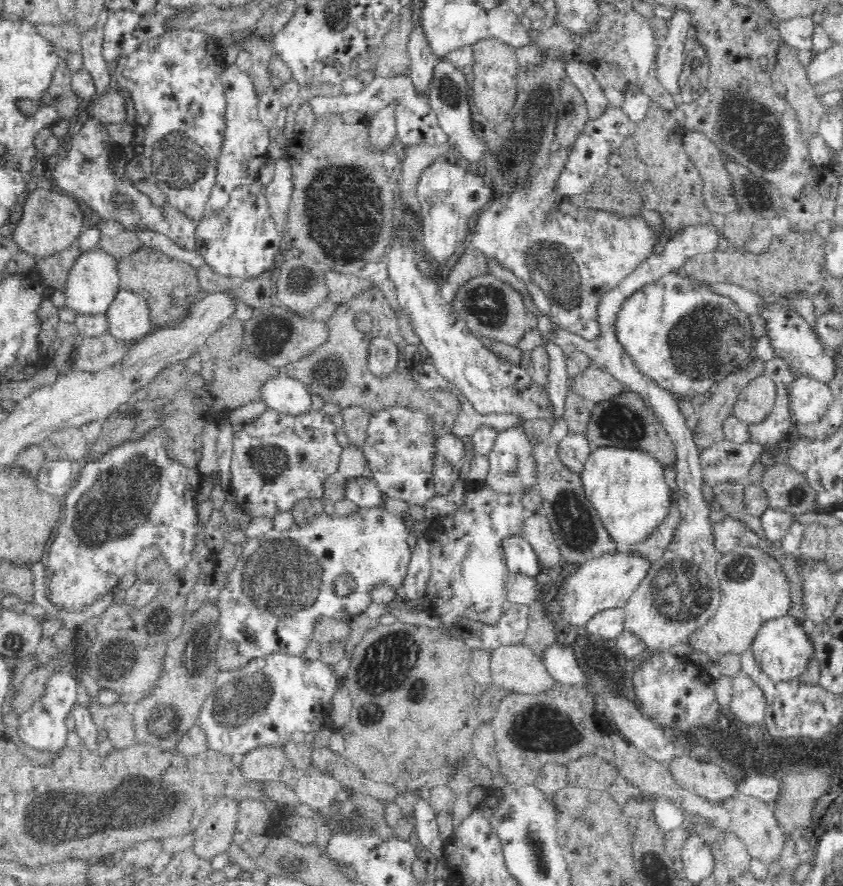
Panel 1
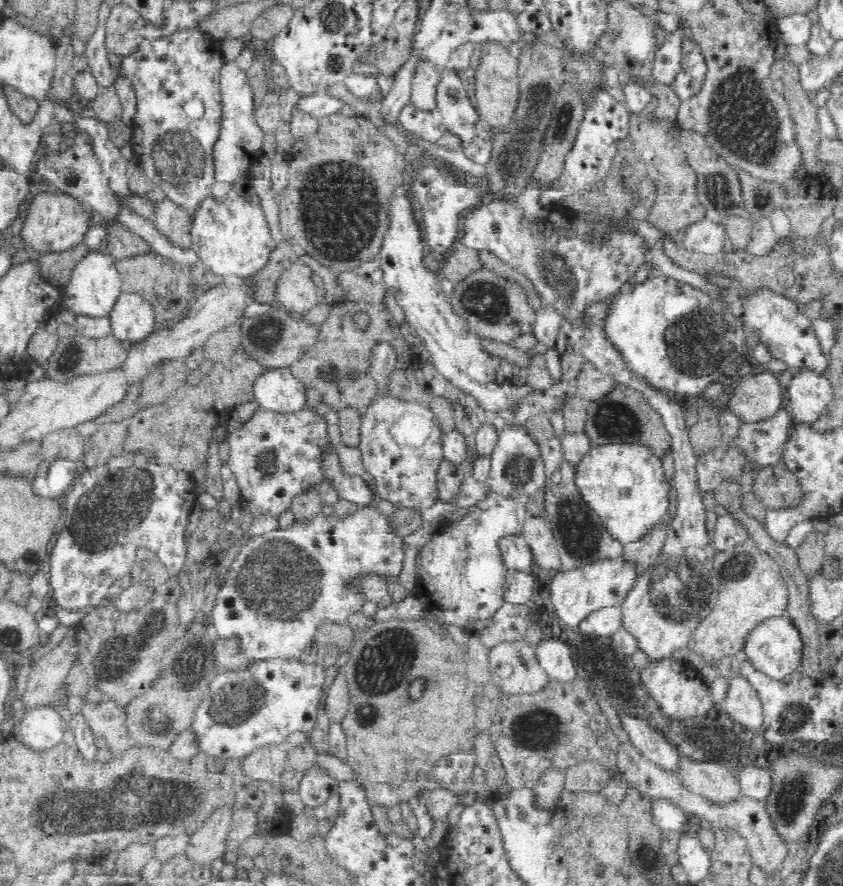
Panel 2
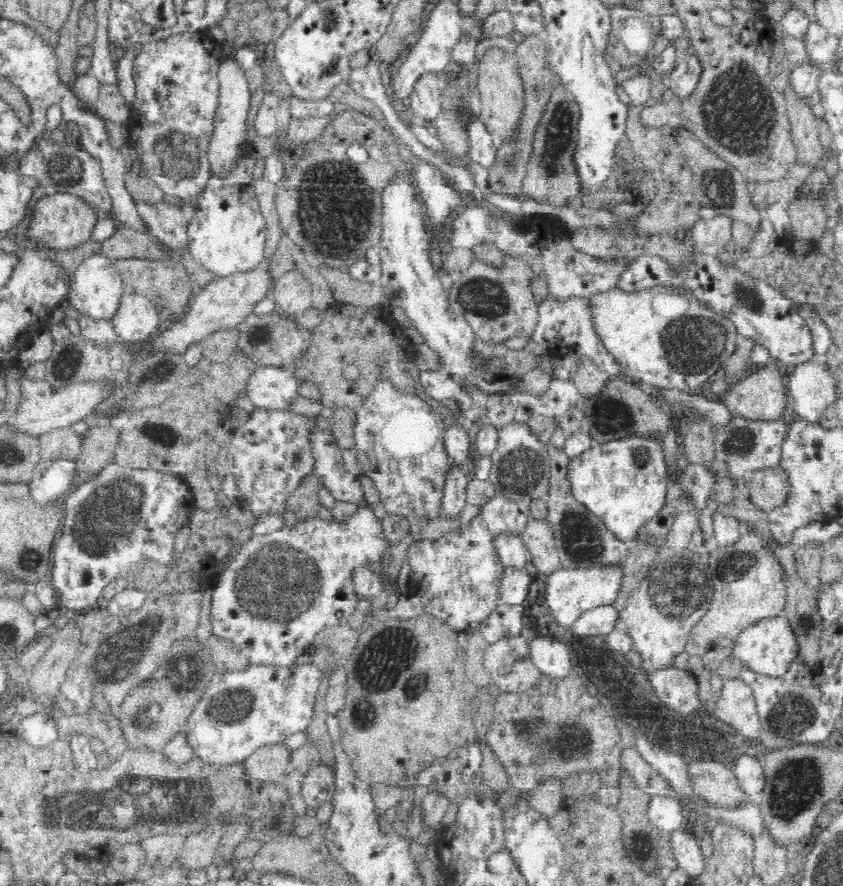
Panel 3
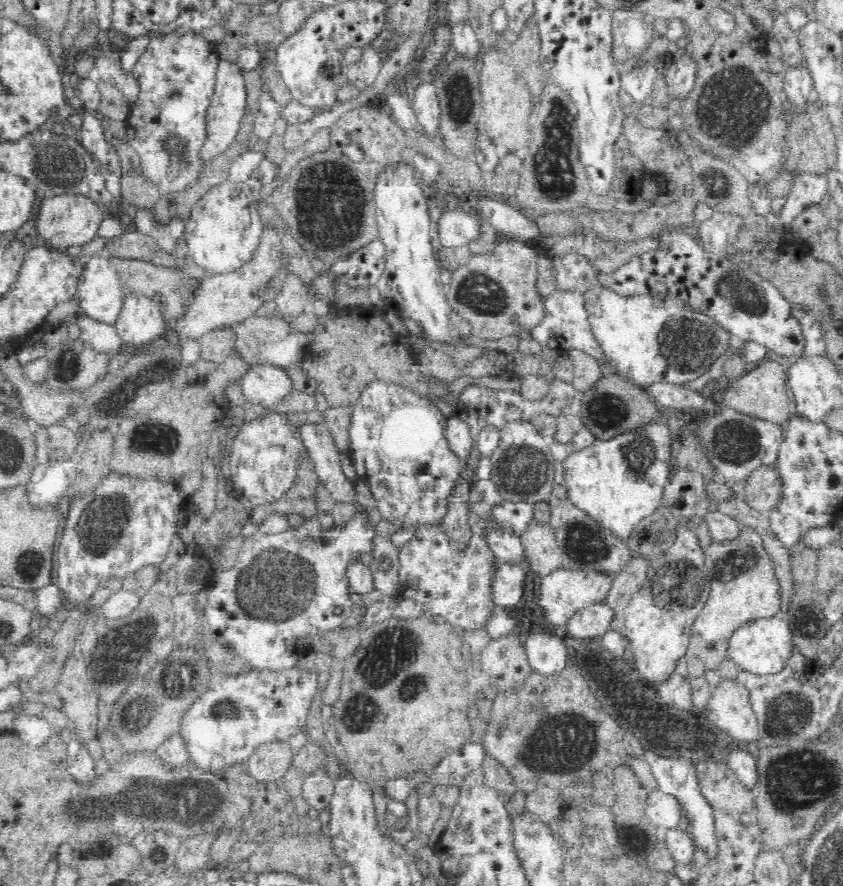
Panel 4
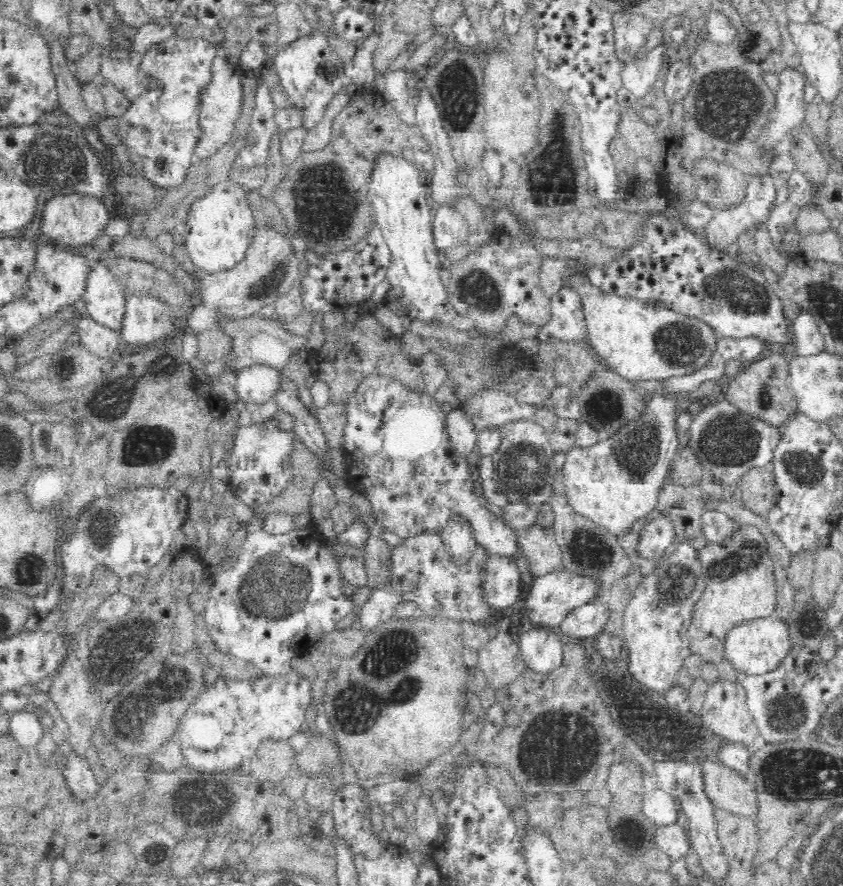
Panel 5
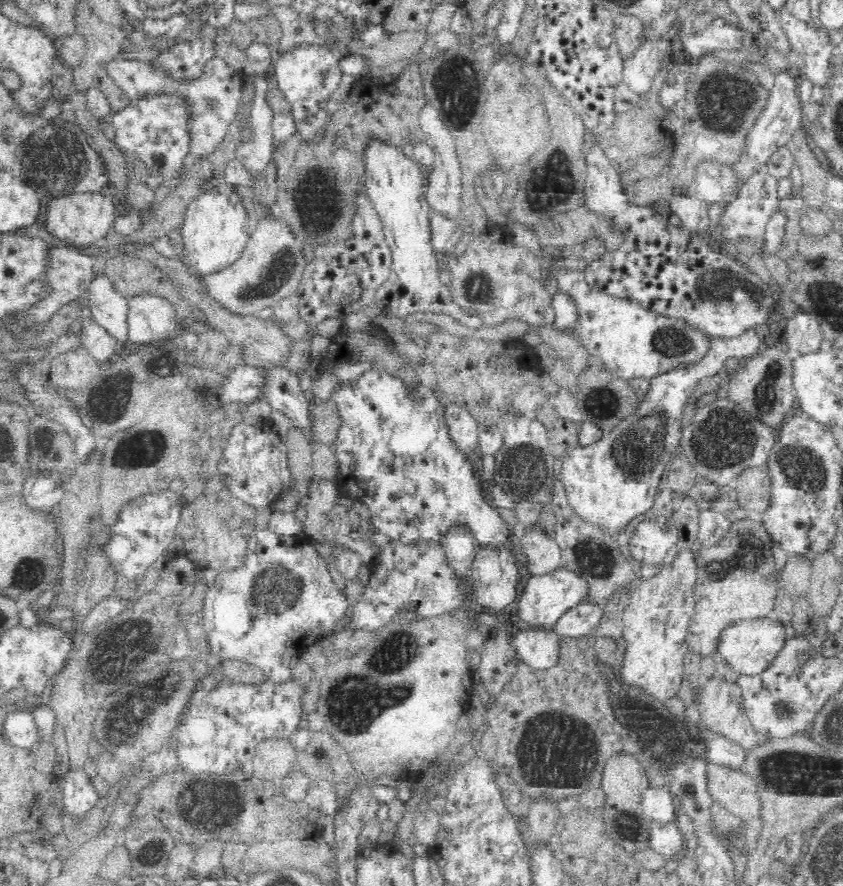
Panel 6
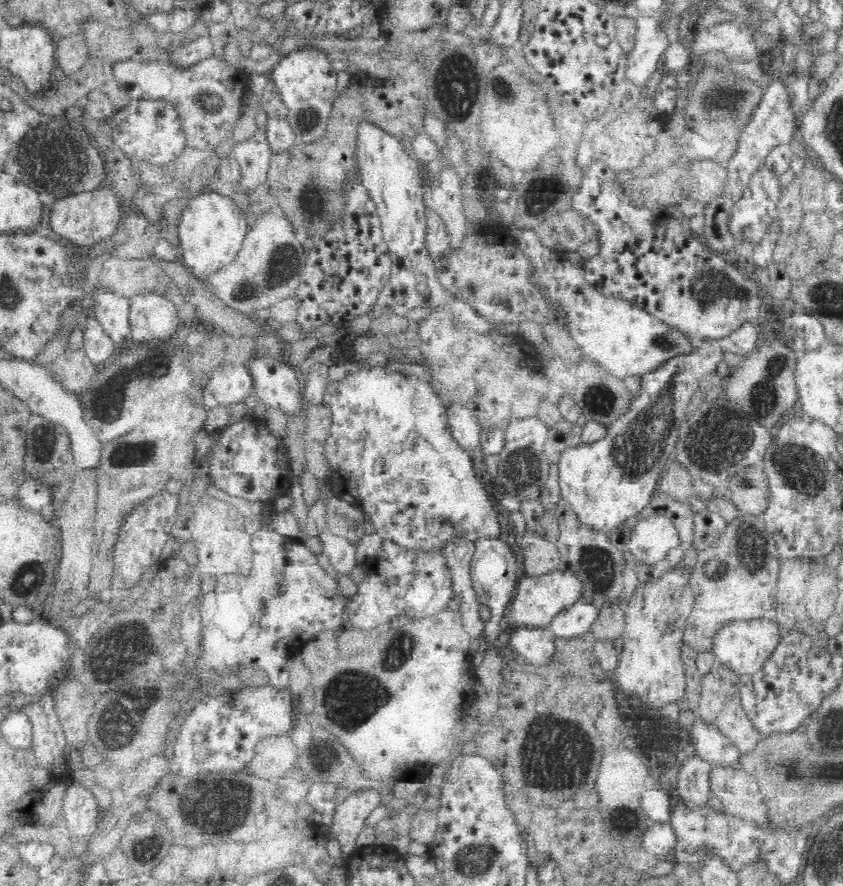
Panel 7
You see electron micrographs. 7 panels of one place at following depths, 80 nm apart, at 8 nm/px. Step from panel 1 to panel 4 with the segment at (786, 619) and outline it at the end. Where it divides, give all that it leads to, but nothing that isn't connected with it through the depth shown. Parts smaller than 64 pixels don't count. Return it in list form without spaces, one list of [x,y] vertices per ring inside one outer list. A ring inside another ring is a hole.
[[[760,618],[754,621],[750,621],[744,626],[736,629],[732,636],[728,639],[728,658],[731,658],[734,663],[738,664],[739,668],[751,674],[764,674],[764,673],[777,673],[787,660],[787,658],[796,651],[790,626],[786,618]]]

